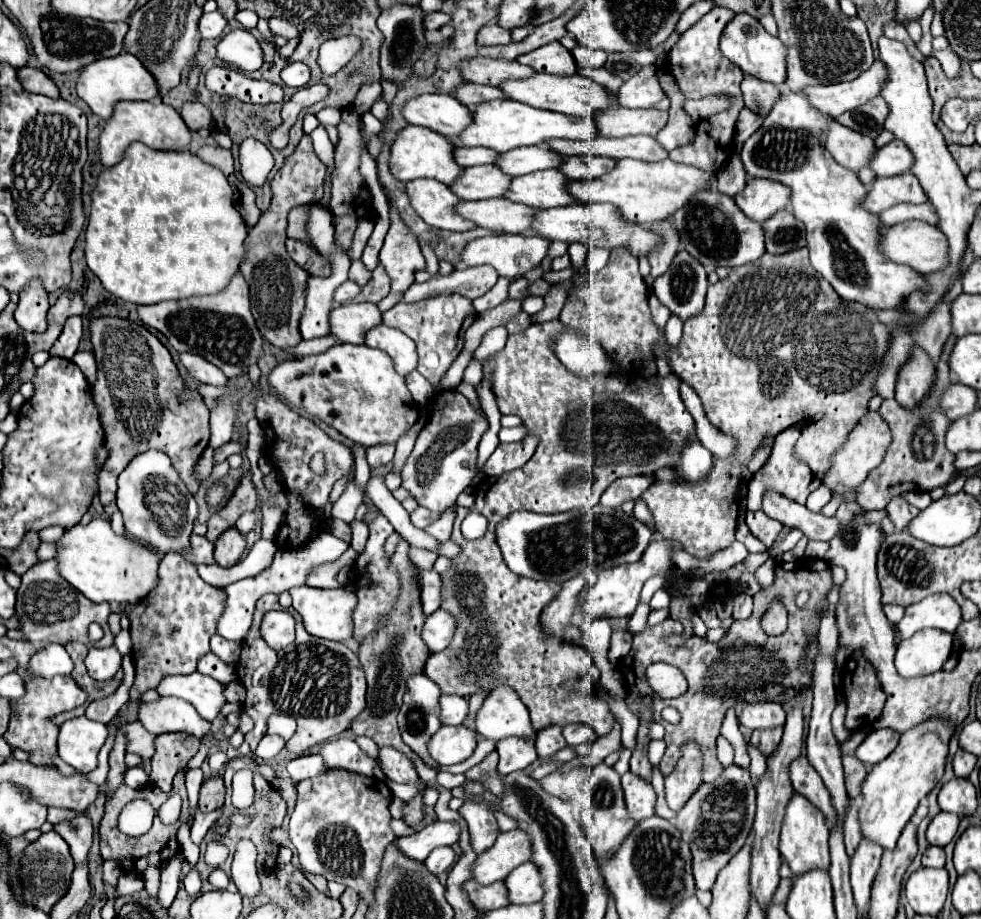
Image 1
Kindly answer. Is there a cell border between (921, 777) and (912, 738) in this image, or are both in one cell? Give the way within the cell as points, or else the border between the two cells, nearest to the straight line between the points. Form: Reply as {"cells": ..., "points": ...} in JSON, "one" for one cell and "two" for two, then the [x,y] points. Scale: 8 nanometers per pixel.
{"cells":"one","points":[[913,758]]}

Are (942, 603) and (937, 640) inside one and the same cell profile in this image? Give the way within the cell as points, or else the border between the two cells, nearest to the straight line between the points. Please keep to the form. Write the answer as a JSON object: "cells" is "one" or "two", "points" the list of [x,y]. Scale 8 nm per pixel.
{"cells":"two","points":[[902,640],[909,639],[909,637],[912,637],[917,631],[926,628],[942,629],[943,631],[948,631],[949,633],[954,634]]}

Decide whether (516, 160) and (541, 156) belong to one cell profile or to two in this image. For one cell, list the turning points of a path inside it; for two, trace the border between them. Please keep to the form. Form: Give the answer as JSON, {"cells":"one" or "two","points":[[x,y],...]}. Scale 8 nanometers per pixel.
{"cells":"one","points":[[528,162]]}

